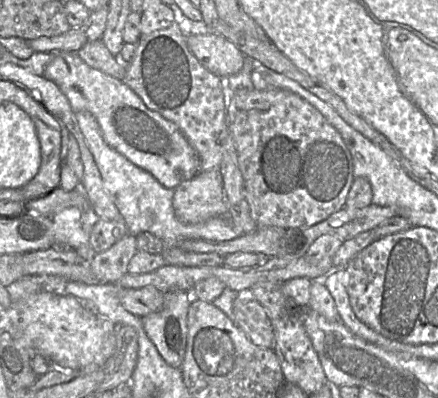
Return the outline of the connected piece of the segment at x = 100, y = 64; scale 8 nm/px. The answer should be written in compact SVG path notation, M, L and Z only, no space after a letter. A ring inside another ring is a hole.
M93 41L78 50L77 55L90 67L122 80L126 73L126 66L109 52L102 41Z

